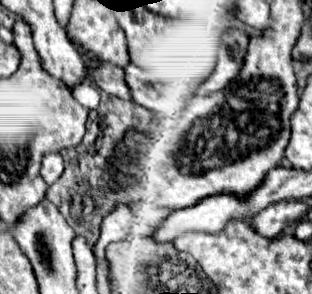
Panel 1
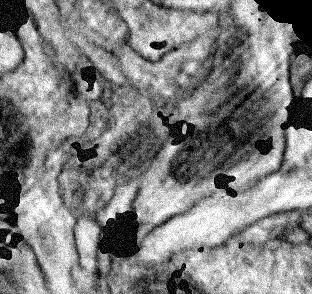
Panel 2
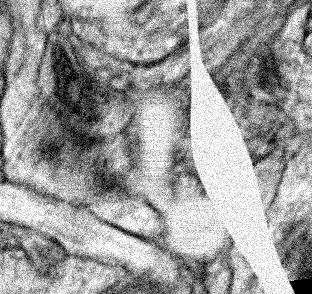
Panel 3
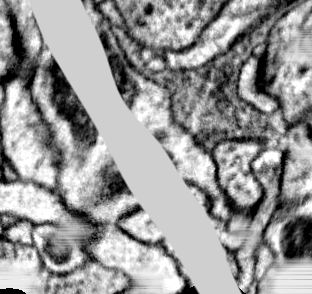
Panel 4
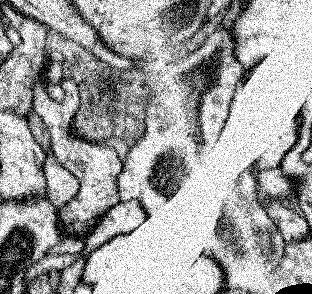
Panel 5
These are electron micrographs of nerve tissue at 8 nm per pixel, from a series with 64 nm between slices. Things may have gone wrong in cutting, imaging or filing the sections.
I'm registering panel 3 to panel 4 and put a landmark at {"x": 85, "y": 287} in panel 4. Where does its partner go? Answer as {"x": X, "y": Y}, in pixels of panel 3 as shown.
{"x": 80, "y": 287}

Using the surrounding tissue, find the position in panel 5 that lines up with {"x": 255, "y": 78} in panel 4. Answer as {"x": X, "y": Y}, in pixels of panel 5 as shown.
{"x": 61, "y": 88}

